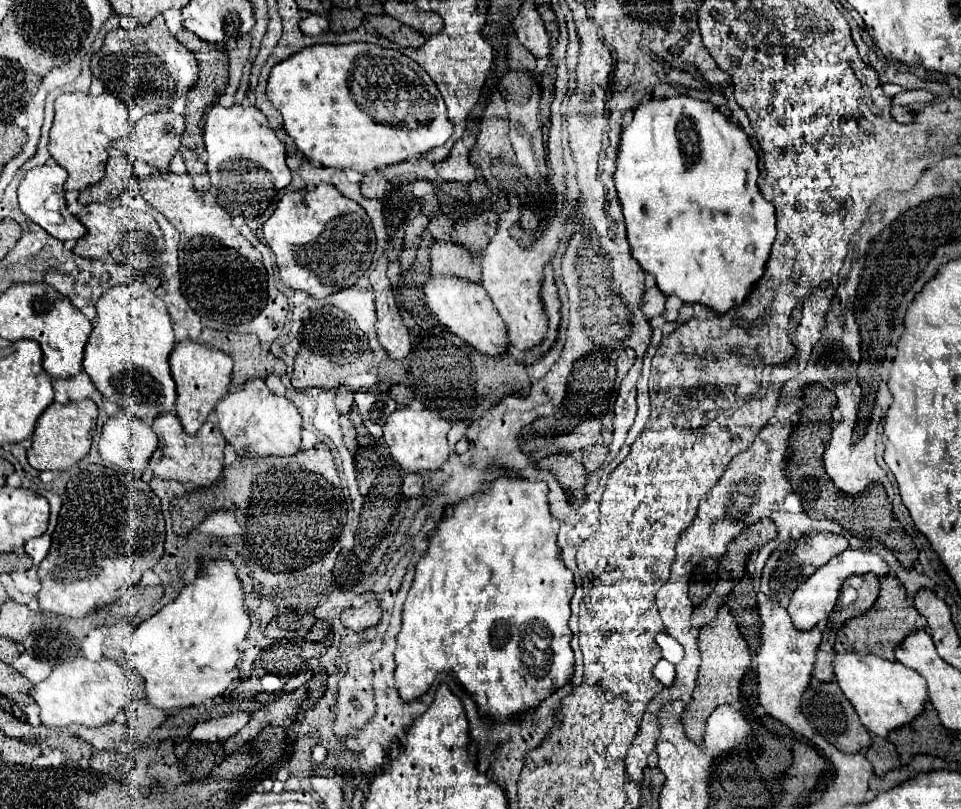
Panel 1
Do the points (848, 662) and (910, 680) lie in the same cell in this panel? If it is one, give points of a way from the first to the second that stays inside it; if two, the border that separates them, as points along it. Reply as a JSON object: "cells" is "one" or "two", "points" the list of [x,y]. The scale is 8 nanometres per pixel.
{"cells":"one","points":[[848,665]]}

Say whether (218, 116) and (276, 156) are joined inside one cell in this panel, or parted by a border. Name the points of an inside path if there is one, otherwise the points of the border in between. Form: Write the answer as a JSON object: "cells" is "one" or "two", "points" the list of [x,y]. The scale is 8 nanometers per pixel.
{"cells":"one","points":[[235,139]]}

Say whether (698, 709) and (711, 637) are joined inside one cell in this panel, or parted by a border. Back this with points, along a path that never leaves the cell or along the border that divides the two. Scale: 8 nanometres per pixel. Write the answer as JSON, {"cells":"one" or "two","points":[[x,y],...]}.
{"cells":"one","points":[[713,691]]}

